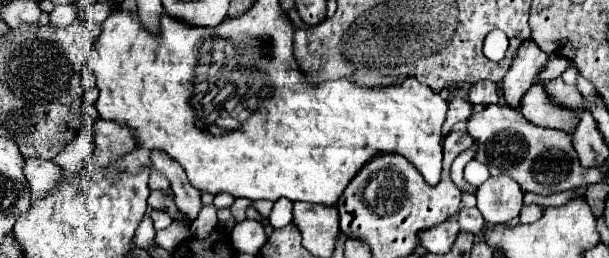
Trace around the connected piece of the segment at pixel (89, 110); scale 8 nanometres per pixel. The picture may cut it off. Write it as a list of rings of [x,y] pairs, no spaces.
[[[84,105],[84,125],[80,135],[76,135],[76,139],[66,145],[66,149],[62,149],[62,153],[54,159],[54,163],[67,174],[78,173],[82,169],[82,161],[94,153],[94,119],[98,117],[96,109],[90,105]]]

